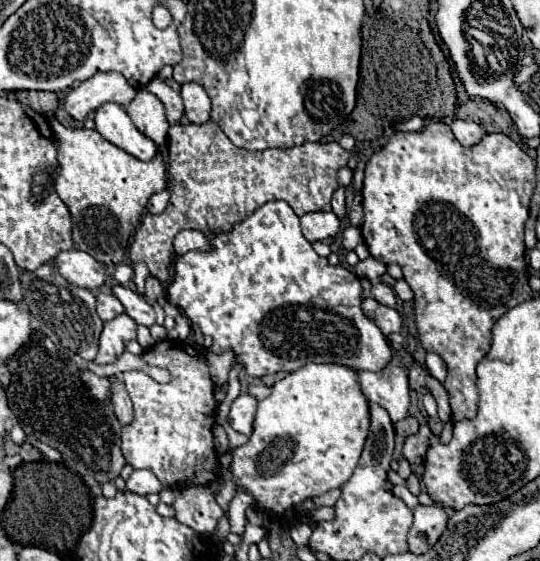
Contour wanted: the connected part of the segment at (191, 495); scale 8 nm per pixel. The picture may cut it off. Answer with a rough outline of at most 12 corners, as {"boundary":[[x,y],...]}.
{"boundary":[[185,486],[173,508],[181,524],[213,534],[225,514],[207,486]]}

